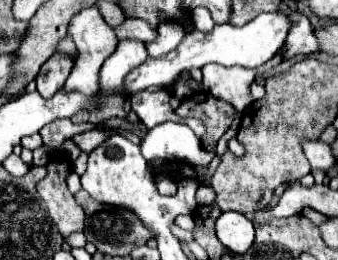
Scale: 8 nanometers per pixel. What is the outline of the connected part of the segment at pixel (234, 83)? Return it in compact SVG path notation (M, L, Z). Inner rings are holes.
M277 53L272 60L256 69L247 69L240 66L226 67L220 64L206 64L202 68L204 80L202 90L230 102L238 112L242 112L252 100L248 86L254 82L256 74L266 72L281 63L281 56Z

